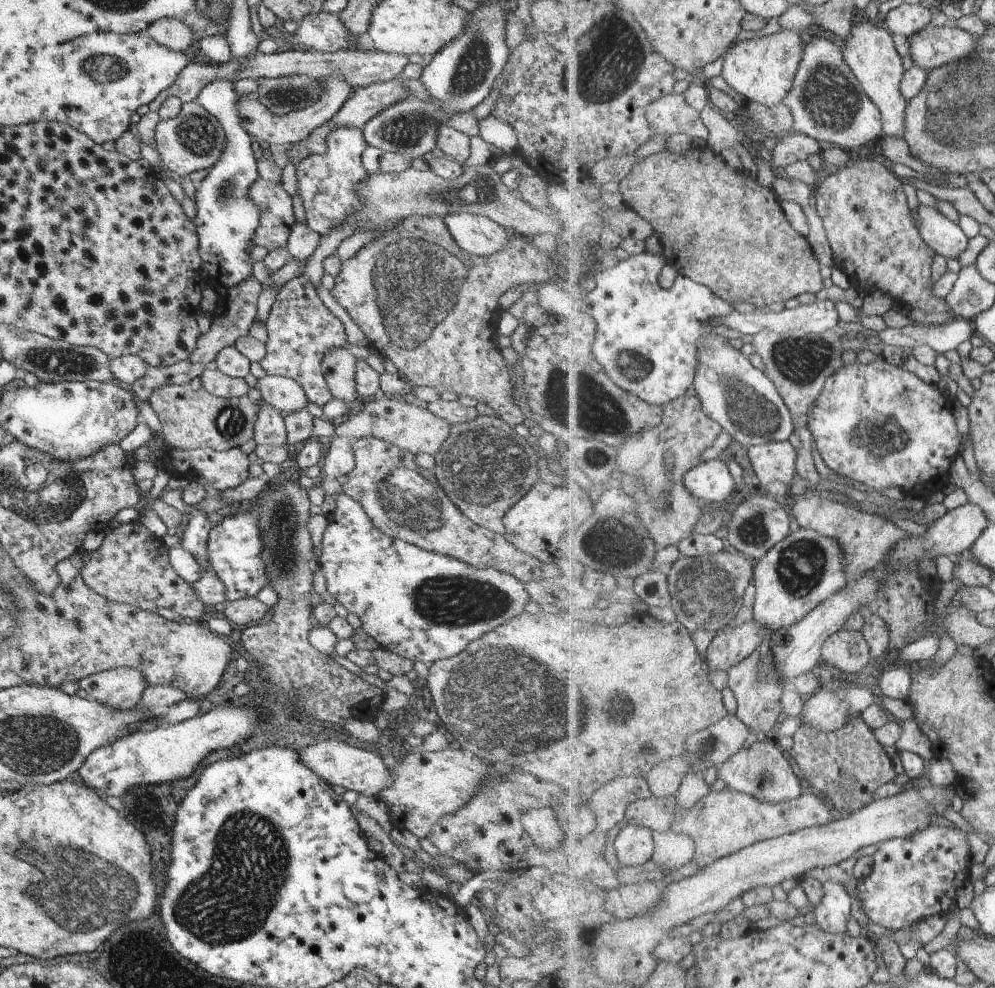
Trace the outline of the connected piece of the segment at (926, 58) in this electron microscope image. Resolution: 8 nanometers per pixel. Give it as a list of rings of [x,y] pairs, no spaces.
[[[952,25],[927,26],[919,34],[909,39],[910,52],[917,66],[932,72],[939,66],[959,62],[959,58],[969,58],[979,50],[979,38]]]

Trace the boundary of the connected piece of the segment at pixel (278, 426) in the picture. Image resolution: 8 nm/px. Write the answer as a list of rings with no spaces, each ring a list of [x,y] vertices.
[[[262,399],[257,403],[257,416],[252,429],[252,438],[257,445],[284,446],[286,432],[283,415],[268,406]]]

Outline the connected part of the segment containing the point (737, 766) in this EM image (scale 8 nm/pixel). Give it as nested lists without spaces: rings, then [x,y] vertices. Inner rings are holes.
[[[755,738],[738,754],[729,758],[719,770],[720,784],[733,788],[743,794],[751,794],[761,802],[787,802],[803,796],[801,780],[797,778],[791,762],[783,754],[775,740]]]

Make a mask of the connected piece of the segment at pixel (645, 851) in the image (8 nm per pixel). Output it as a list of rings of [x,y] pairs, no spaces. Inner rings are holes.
[[[624,824],[614,833],[611,845],[620,864],[640,867],[655,855],[654,831],[643,826]]]

